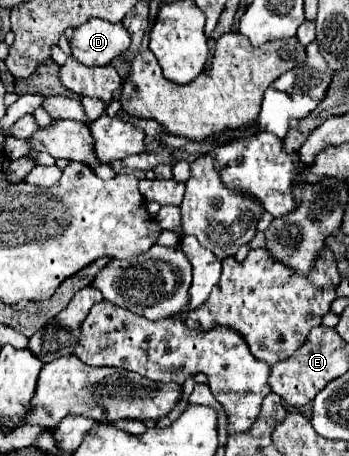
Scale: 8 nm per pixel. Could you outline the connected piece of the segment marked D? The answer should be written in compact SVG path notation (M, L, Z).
M90 19L74 31L72 57L84 65L108 65L130 47L130 33L122 23Z

